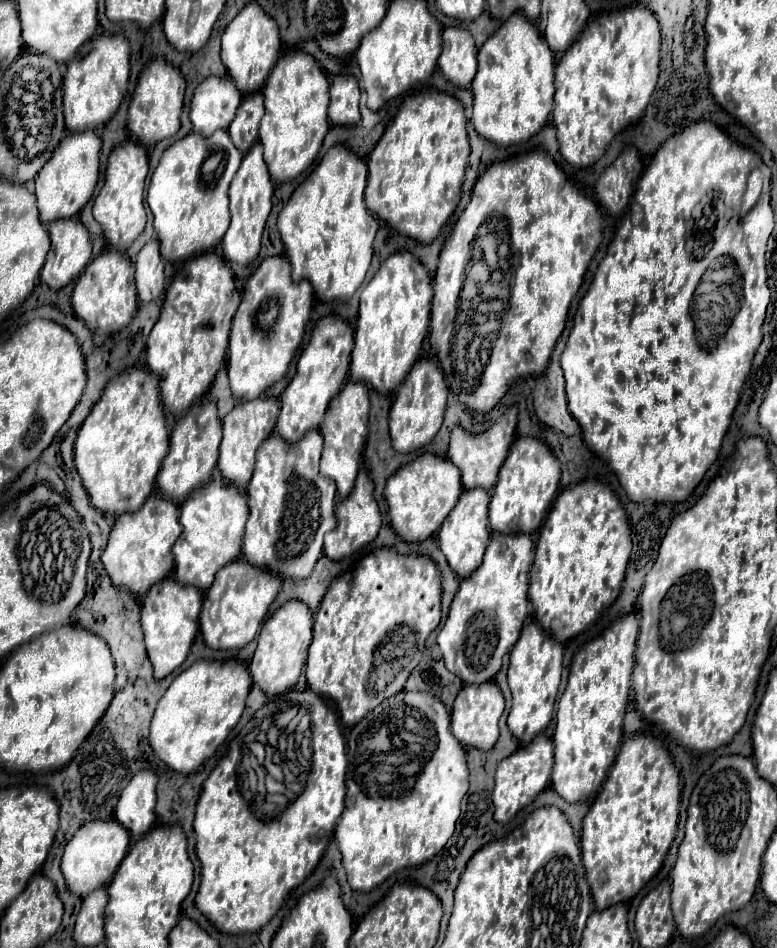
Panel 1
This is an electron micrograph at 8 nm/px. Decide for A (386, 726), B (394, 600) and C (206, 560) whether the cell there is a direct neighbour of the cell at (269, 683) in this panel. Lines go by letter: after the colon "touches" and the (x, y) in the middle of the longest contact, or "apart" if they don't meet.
A: apart
B: touches (310, 643)
C: apart

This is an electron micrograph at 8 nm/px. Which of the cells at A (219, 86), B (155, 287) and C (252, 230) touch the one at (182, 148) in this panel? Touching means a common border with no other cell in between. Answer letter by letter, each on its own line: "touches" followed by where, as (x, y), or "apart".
A: touches (211, 134)
B: touches (159, 248)
C: touches (228, 200)

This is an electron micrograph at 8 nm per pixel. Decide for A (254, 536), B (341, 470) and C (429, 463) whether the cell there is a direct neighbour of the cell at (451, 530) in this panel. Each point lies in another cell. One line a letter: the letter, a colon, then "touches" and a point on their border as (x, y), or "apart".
A: apart
B: apart
C: touches (449, 512)

